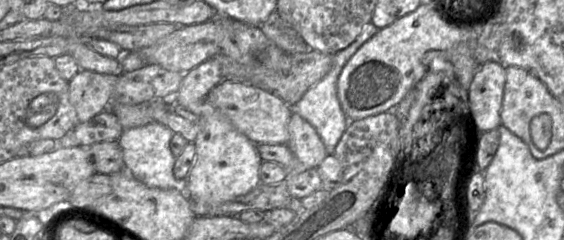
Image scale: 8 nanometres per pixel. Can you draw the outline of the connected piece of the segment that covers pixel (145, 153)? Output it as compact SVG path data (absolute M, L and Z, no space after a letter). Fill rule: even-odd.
M152 122L141 127L125 129L118 142L123 151L125 168L134 178L148 187L175 189L186 193L187 180L176 179L173 173L176 161L170 150L173 134L168 127L158 122Z

